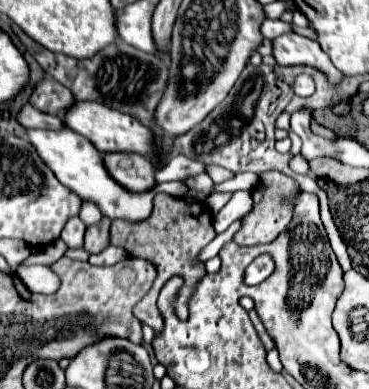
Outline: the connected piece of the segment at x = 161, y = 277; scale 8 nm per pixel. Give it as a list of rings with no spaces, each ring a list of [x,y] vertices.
[[[155,193],[153,211],[151,211],[149,219],[145,219],[143,223],[123,223],[119,219],[115,219],[111,223],[111,245],[123,247],[131,257],[145,257],[157,267],[157,279],[153,281],[153,287],[133,307],[133,315],[139,321],[145,321],[153,331],[163,329],[163,319],[157,311],[155,301],[161,291],[161,285],[165,285],[173,275],[181,275],[185,281],[179,290],[178,297],[175,297],[175,301],[173,301],[173,309],[181,320],[187,320],[191,287],[205,275],[205,267],[203,267],[203,263],[197,261],[197,255],[207,243],[213,241],[213,237],[215,237],[215,229],[211,225],[211,215],[207,213],[207,209],[203,205],[199,205],[199,207],[187,205],[183,199],[165,195],[165,193]]]

